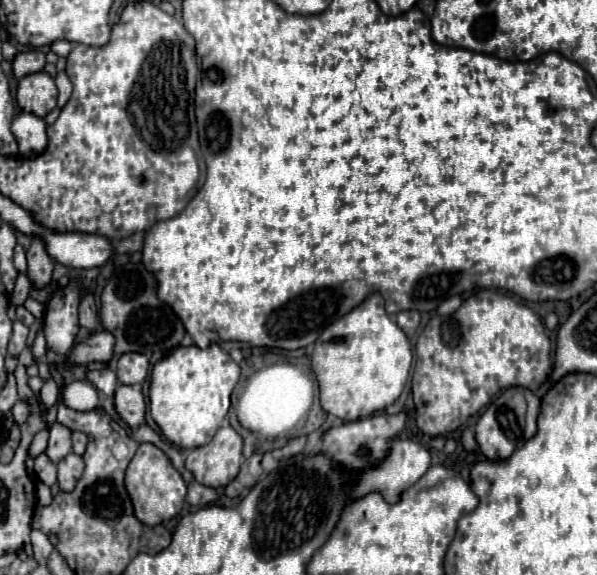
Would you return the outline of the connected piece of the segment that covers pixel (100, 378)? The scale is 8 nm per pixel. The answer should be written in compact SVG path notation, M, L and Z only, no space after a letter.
M105 367L101 371L91 371L87 377L99 391L103 391L107 397L113 397L115 387L117 387L117 377L113 367Z

